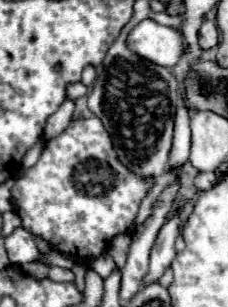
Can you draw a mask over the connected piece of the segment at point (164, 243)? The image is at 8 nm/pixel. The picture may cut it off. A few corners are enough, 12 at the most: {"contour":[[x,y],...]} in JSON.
{"contour":[[180,209],[166,219],[150,253],[144,285],[158,281],[176,255]]}

